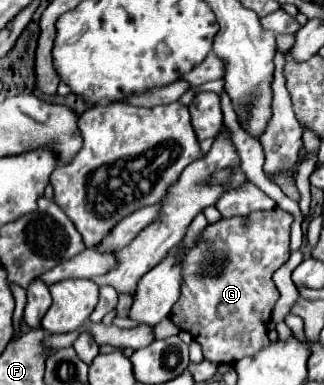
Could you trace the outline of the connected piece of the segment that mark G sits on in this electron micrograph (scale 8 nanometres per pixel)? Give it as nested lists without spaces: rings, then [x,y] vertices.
[[[280,208],[268,212],[252,212],[248,216],[220,218],[208,224],[200,240],[184,250],[182,254],[182,296],[170,312],[170,320],[192,334],[192,338],[202,346],[204,358],[216,364],[228,364],[242,360],[244,356],[254,356],[258,350],[270,344],[268,324],[272,308],[280,298],[280,292],[272,280],[272,274],[290,258],[290,224],[292,214]]]

